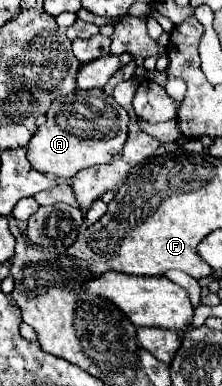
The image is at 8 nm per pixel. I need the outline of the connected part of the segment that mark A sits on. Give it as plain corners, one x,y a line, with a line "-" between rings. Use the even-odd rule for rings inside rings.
77,89
73,95
59,97
51,105
45,125
35,131
33,139
27,145
27,159
31,159
33,169
37,169
39,173
59,179
71,179
81,169
109,163
127,141
127,125
127,111
103,89
-
81,153
85,153
85,159
77,159

